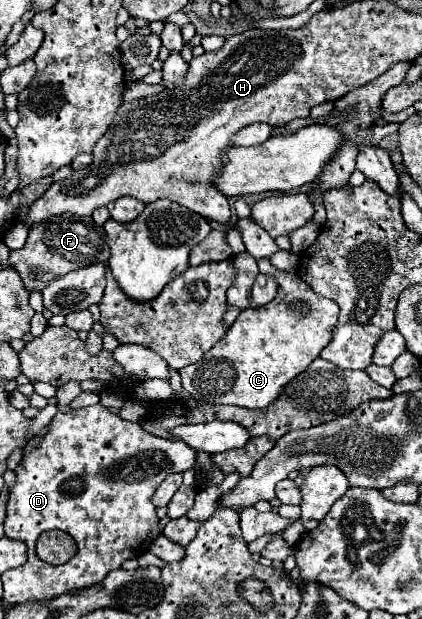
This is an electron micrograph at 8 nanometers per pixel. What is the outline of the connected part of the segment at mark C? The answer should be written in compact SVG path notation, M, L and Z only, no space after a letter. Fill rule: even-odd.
M269 259L257 263L260 273L273 276L279 284L275 300L255 310L243 310L225 338L221 338L199 362L179 370L183 388L199 404L265 408L331 340L339 316L337 304L313 292L295 272L281 272Z

